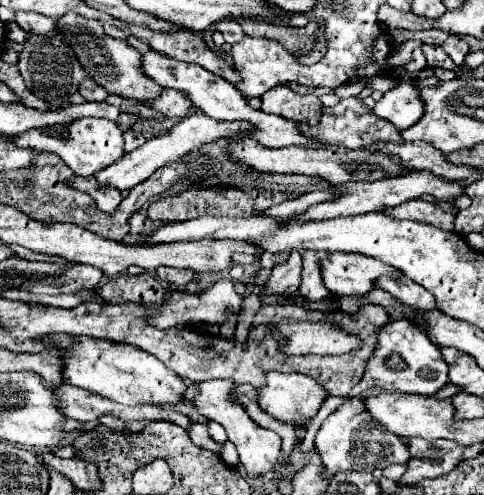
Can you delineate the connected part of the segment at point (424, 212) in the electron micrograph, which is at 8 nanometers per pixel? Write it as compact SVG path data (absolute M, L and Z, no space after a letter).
M407 200L399 206L381 210L383 214L395 218L395 220L415 220L423 224L437 226L441 230L453 230L453 218L457 208L441 208L439 204L425 202L425 200Z

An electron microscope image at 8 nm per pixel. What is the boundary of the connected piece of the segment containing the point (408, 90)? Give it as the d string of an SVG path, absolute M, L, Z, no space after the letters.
M403 80L383 94L383 98L375 104L373 112L379 118L385 118L395 124L399 130L405 130L421 120L425 112L425 102L421 98L419 88Z

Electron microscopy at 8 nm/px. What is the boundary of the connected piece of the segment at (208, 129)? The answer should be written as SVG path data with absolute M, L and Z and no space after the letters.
M201 112L189 114L171 132L167 132L165 136L157 136L157 138L147 140L141 148L125 154L115 164L111 164L111 166L95 172L95 180L99 184L103 184L103 186L111 186L111 188L117 188L117 190L131 190L139 182L147 180L161 166L165 166L165 164L169 164L173 160L179 160L181 156L185 156L187 152L199 148L201 144L217 140L217 138L223 138L223 136L235 136L235 134L239 136L243 130L247 130L245 122L217 122L217 120L213 120L213 118L209 118L209 116L201 114Z

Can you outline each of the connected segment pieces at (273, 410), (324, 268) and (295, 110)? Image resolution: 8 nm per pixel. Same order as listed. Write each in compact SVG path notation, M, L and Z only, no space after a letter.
M267 372L265 380L267 382L261 388L257 388L257 402L265 412L269 412L273 418L277 418L279 422L285 422L285 424L295 422L295 418L299 418L299 416L305 416L305 418L311 420L317 414L321 402L329 396L323 386L313 382L313 378L309 378L305 374Z
M331 252L321 260L321 276L331 294L365 294L379 276L399 276L401 272L371 256Z
M275 86L261 96L261 110L283 118L297 118L299 122L317 124L321 118L321 100L313 94L299 96L289 86Z

